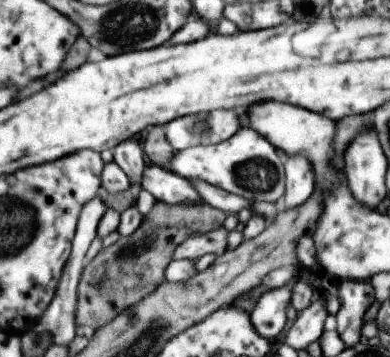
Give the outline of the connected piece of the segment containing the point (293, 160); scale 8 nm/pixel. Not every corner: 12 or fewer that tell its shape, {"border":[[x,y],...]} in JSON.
{"border":[[305,156],[284,163],[279,209],[292,210],[313,193],[312,167]]}

